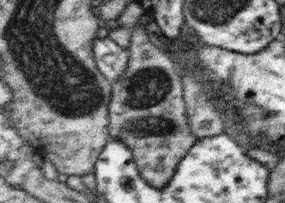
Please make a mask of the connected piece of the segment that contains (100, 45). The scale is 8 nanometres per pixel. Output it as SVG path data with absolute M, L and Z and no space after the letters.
M108 37L96 40L94 46L96 62L99 63L104 78L108 78L111 83L120 81L126 72L128 58L131 58L129 49L120 47Z

